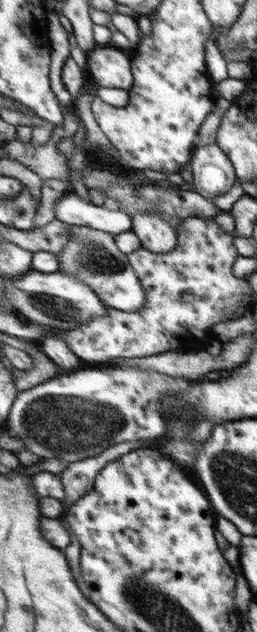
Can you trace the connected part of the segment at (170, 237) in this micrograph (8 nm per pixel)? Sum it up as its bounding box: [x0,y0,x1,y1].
[132,213,179,253]

